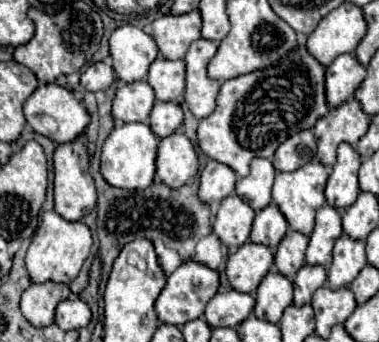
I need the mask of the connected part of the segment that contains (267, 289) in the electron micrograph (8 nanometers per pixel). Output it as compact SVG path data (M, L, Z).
M276 271L268 273L258 285L254 315L262 321L278 323L288 305L292 305L292 283Z

